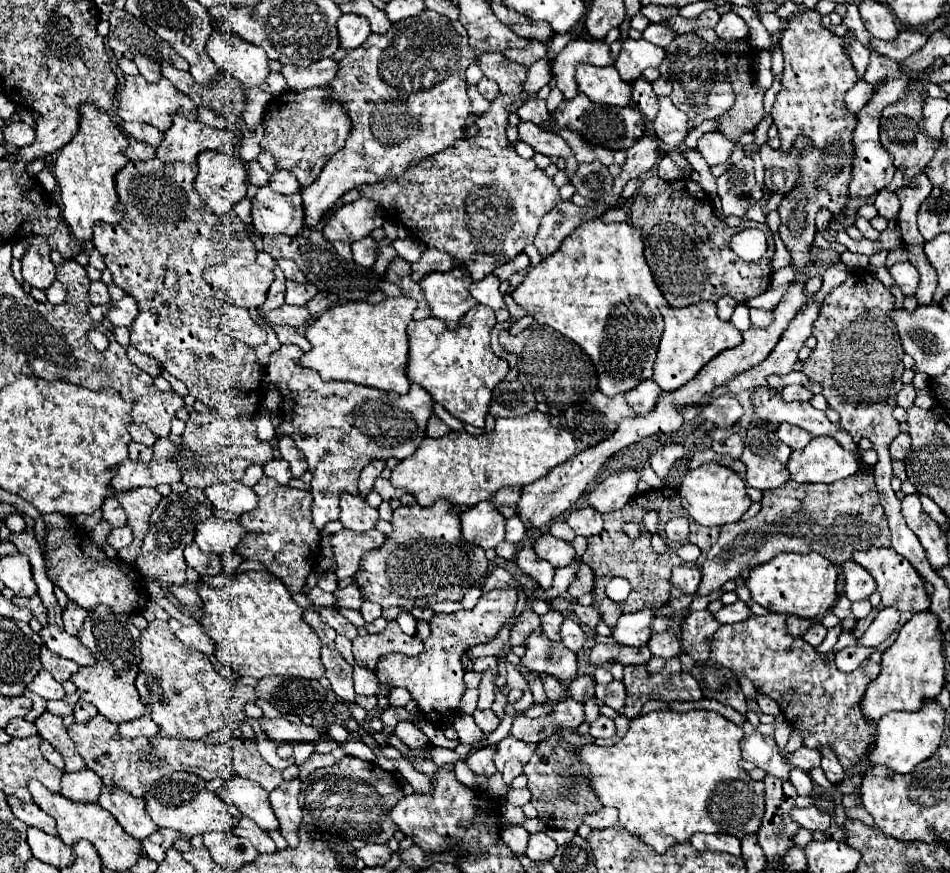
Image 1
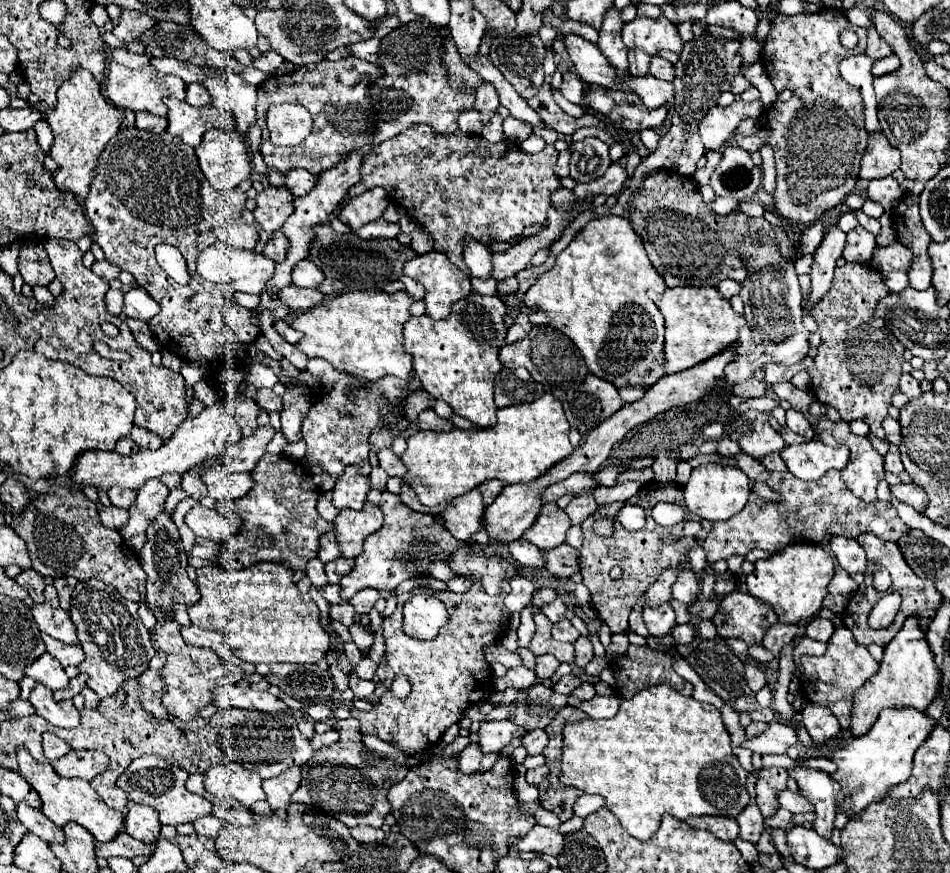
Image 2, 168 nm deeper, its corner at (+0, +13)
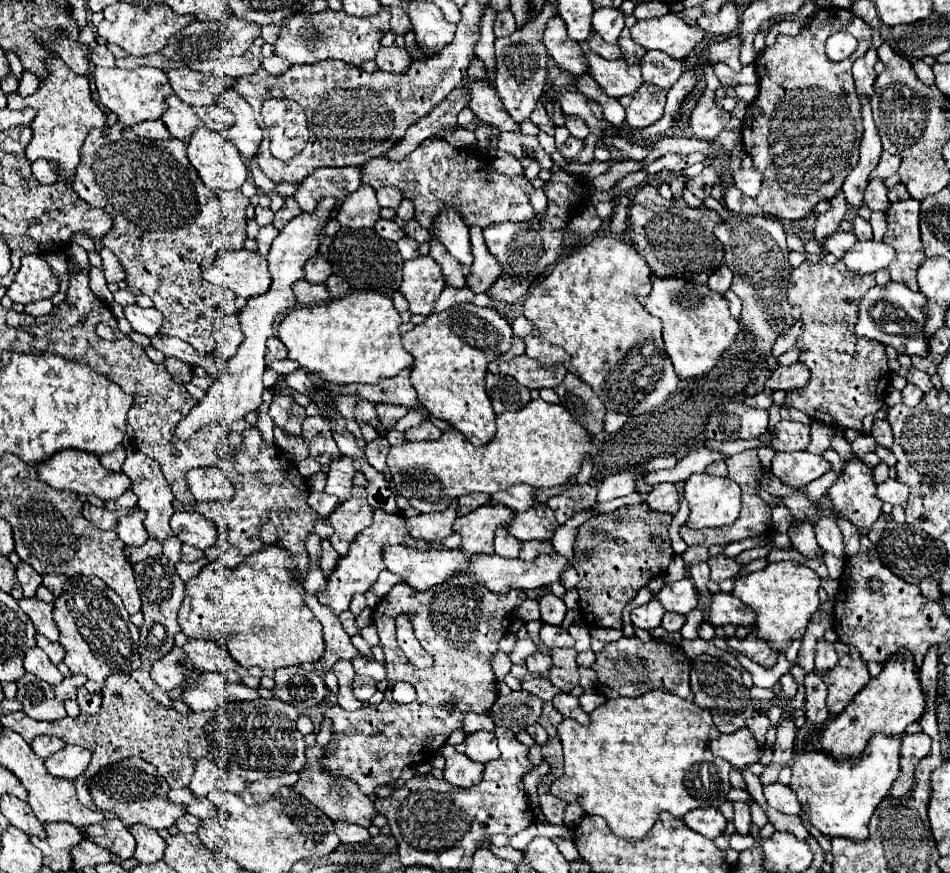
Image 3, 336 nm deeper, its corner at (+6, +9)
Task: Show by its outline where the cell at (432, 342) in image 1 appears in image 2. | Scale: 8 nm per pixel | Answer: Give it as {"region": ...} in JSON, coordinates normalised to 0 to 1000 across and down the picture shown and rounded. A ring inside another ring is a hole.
{"region":[[[495,338],[476,349],[469,365],[457,368],[451,361],[432,363],[425,372],[425,402],[434,407],[436,430],[444,443],[459,457],[467,457],[476,471],[495,480],[501,489],[516,489],[522,485],[520,464],[520,432],[528,423],[524,409],[533,386],[533,349],[526,340]]]}

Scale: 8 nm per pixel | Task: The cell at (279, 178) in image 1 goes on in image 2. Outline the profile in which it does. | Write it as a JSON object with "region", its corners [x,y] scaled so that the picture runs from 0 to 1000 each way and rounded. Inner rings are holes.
{"region":[[[307,194],[301,198],[301,214],[305,216],[307,223],[324,221],[331,210],[333,210],[333,203],[322,194]]]}

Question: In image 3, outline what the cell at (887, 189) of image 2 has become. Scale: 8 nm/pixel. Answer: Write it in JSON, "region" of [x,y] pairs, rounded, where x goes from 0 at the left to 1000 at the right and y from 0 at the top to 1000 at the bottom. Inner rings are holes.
{"region":[[[918,205],[914,210],[912,221],[909,221],[909,235],[916,237],[918,242],[933,242],[937,237],[935,216],[933,216],[928,205]]]}

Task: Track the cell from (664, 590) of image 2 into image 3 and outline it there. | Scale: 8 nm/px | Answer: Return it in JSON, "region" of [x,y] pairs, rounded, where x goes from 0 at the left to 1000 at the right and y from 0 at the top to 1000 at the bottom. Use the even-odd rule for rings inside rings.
{"region":[[[728,624],[718,633],[718,640],[722,647],[726,647],[728,643],[745,643],[745,627],[741,624]]]}

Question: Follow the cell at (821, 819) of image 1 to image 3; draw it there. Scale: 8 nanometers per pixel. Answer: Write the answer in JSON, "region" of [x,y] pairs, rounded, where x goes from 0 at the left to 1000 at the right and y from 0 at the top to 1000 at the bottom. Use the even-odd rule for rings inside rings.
{"region":[[[819,895],[804,901],[804,913],[806,913],[808,922],[819,927],[821,931],[838,934],[842,929],[842,920],[838,915],[838,908],[829,899],[823,899]]]}

